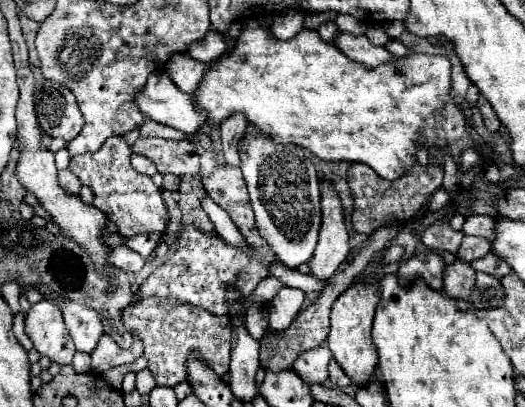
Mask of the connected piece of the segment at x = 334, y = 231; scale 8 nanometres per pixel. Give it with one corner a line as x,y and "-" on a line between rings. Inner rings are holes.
322,183
322,227
314,257
308,263
310,275
320,281
328,281
348,255
350,245
340,199
328,183

